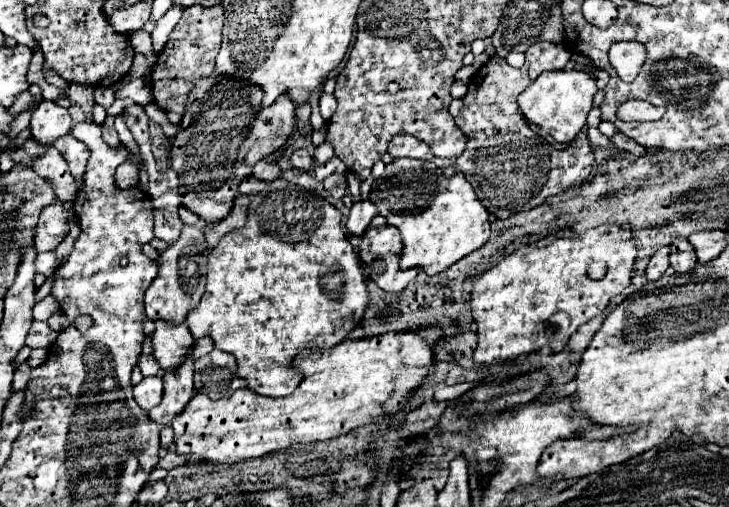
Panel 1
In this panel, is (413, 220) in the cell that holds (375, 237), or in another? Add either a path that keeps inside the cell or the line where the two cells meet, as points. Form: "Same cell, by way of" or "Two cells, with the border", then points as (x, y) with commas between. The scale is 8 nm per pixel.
Two cells, with the border (387, 224), (395, 226), (395, 228), (399, 230), (400, 237), (402, 238), (402, 254), (400, 257), (400, 267), (403, 270), (414, 268), (420, 269)

